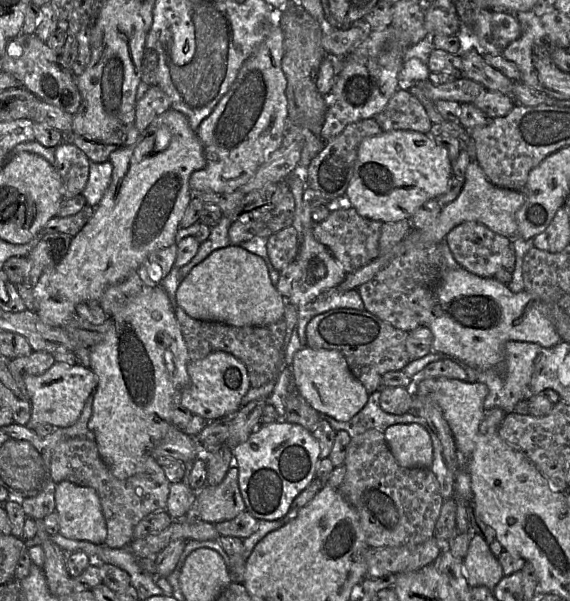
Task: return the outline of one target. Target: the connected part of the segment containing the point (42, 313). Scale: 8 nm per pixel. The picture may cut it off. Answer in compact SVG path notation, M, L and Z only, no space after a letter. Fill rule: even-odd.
M174 109L157 116L133 145L116 149L110 154L108 161L113 165L111 182L95 207L93 216L82 230L72 237L64 258L56 266L45 271L34 284L36 313L46 324L62 327L77 315L78 303L100 301L109 285L121 282L136 271L149 254L176 243L179 223L193 197L189 186L190 176L194 171L206 166L204 148L196 131L190 127L187 117ZM161 127L170 129L171 142L164 150L156 150L156 133Z

